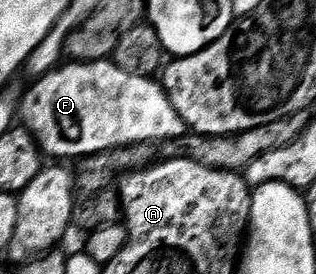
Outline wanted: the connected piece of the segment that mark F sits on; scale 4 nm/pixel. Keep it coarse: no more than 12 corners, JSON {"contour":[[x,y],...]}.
{"contour":[[110,59],[39,77],[20,121],[50,159],[188,133]]}

